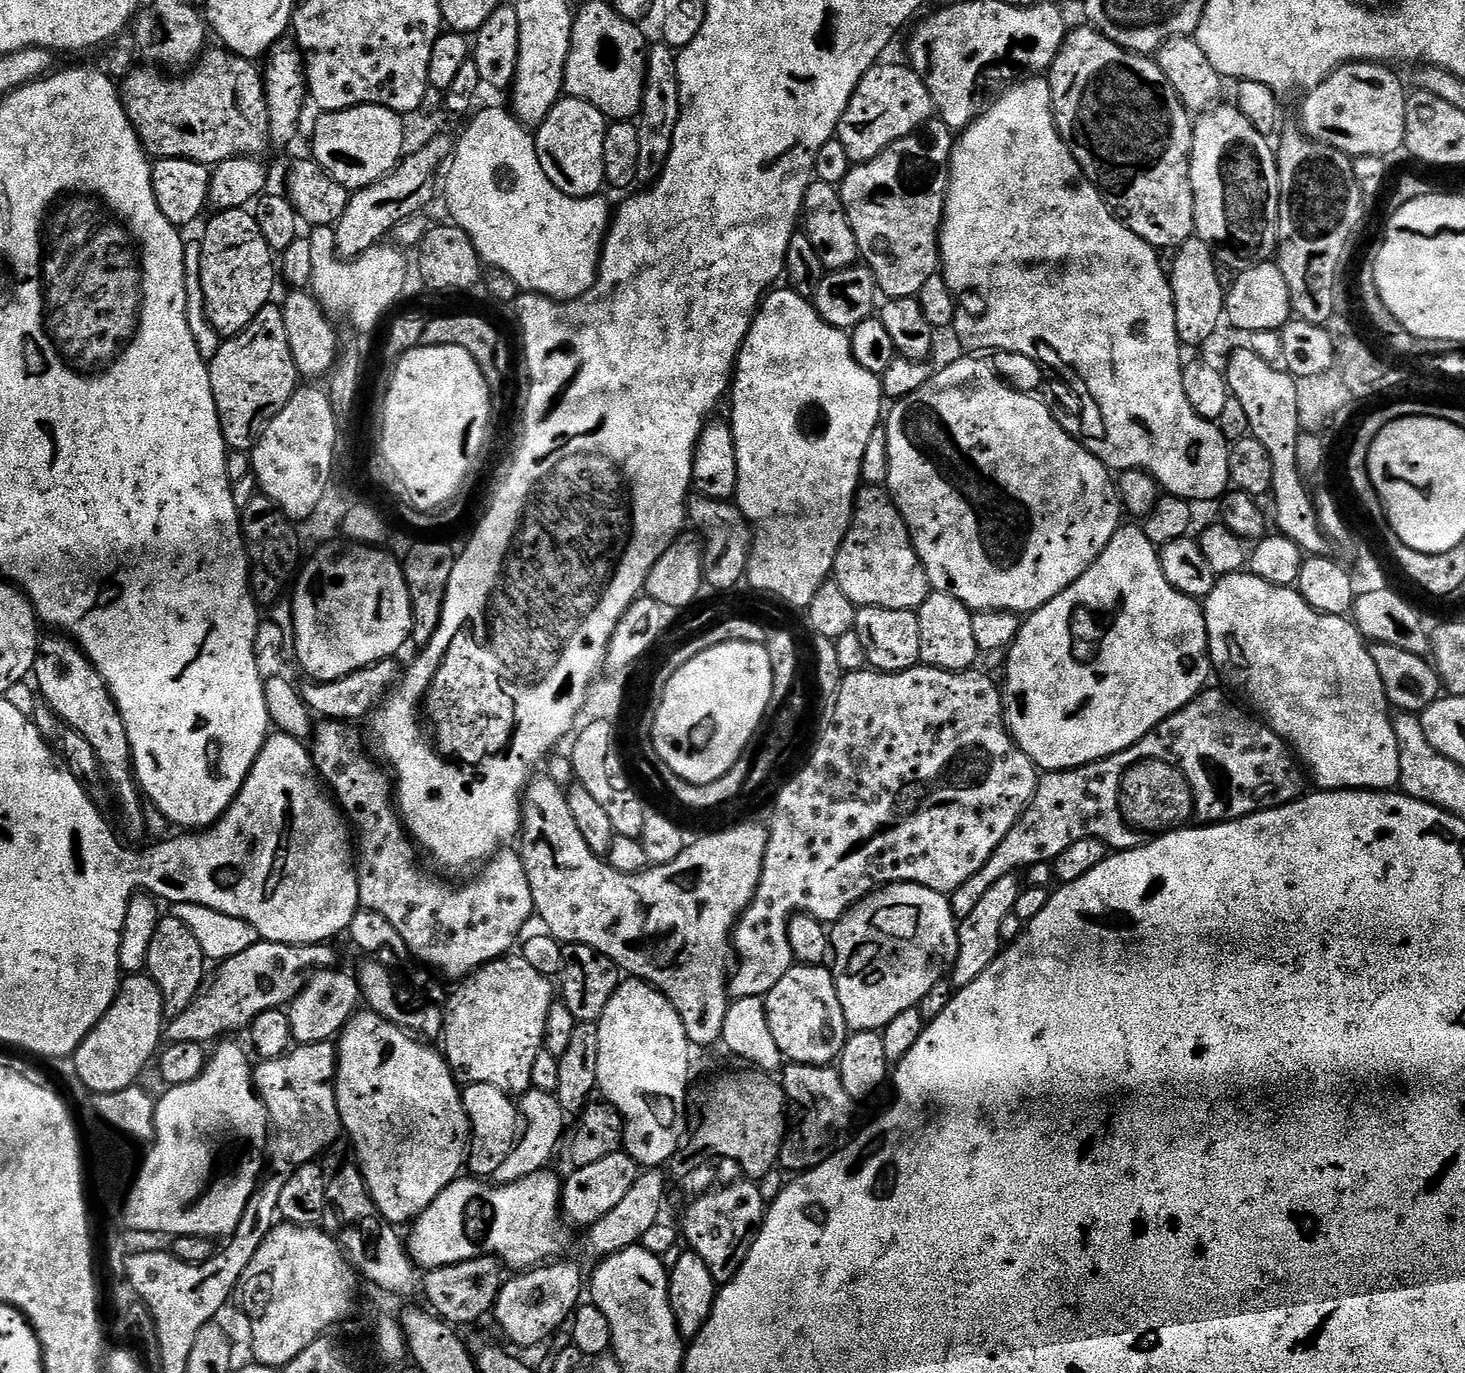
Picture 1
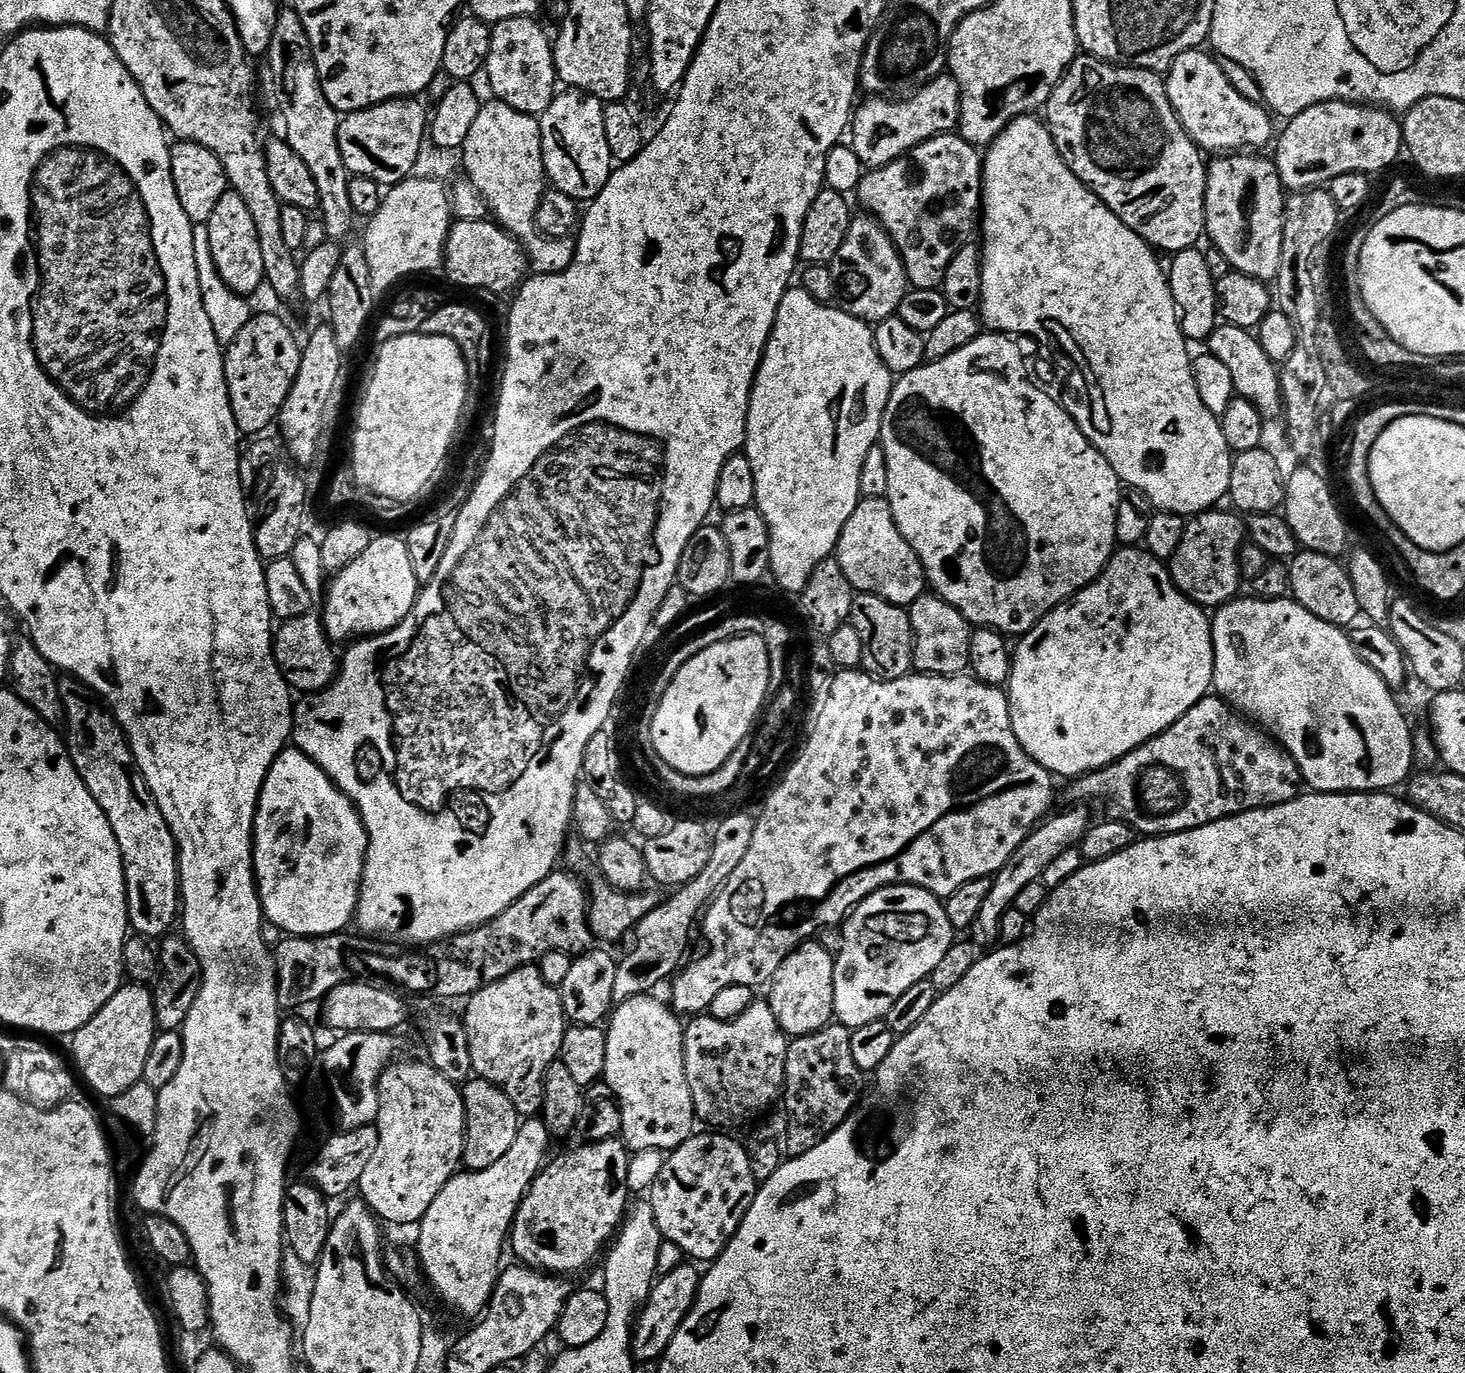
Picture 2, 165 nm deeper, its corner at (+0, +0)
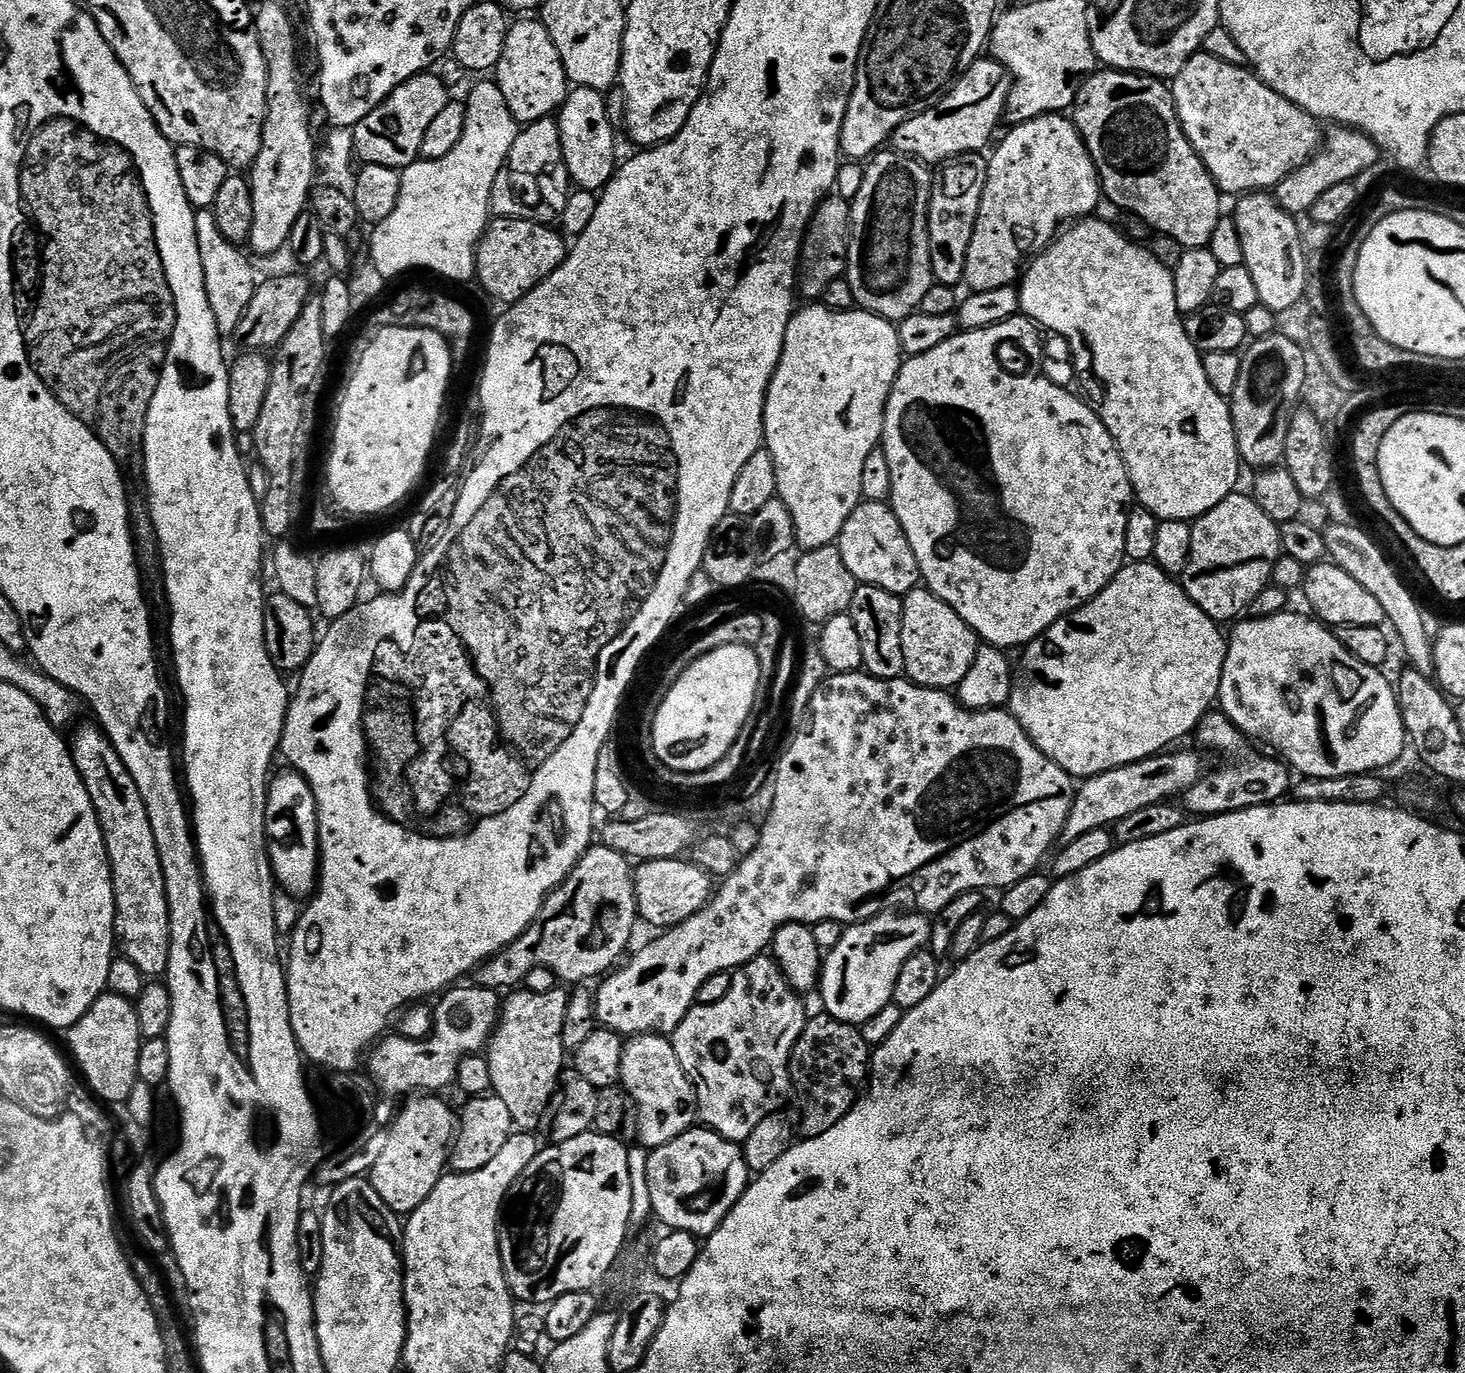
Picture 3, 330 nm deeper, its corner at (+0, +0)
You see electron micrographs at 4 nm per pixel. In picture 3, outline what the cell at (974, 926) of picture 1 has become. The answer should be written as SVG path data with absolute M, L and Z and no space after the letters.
M1168 750L1163 754L1157 754L1148 760L1139 760L1133 764L1127 764L1125 768L1115 768L1109 772L1103 772L1097 776L1089 776L1077 787L1076 801L1070 810L1070 818L1066 818L1066 826L1060 832L1059 843L1061 845L1075 842L1077 838L1082 838L1082 834L1090 830L1099 828L1111 829L1122 818L1127 818L1129 814L1135 814L1142 810L1142 806L1154 806L1171 801L1181 794L1188 792L1205 775L1206 767L1200 761L1201 753L1196 752L1176 752L1177 750Z

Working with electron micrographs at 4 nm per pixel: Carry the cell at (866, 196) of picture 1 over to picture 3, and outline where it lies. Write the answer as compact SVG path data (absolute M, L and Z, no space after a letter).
M978 152L954 156L944 161L935 173L927 218L932 279L937 284L956 286L964 279L966 254L970 250L970 238L978 222L978 206L982 206L982 190L986 186L987 173L988 156Z

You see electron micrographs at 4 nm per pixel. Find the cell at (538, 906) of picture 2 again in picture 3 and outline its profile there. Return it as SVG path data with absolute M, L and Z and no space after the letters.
M597 843L544 899L535 922L529 924L510 946L476 969L475 985L499 992L504 988L512 990L523 983L526 974L538 968L548 968L557 981L565 985L583 985L588 982L584 980L603 977L617 967L616 959L629 951L628 943L632 940L636 924L638 913L633 861L618 854L618 850L610 850L605 844Z

